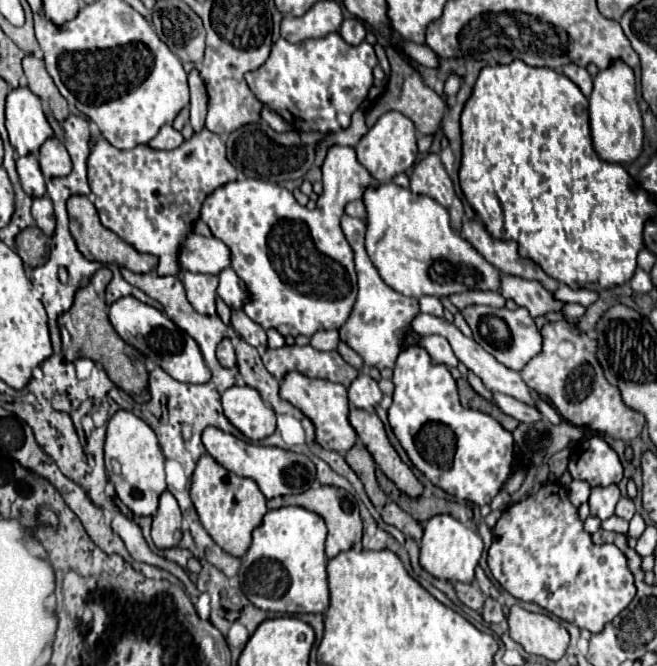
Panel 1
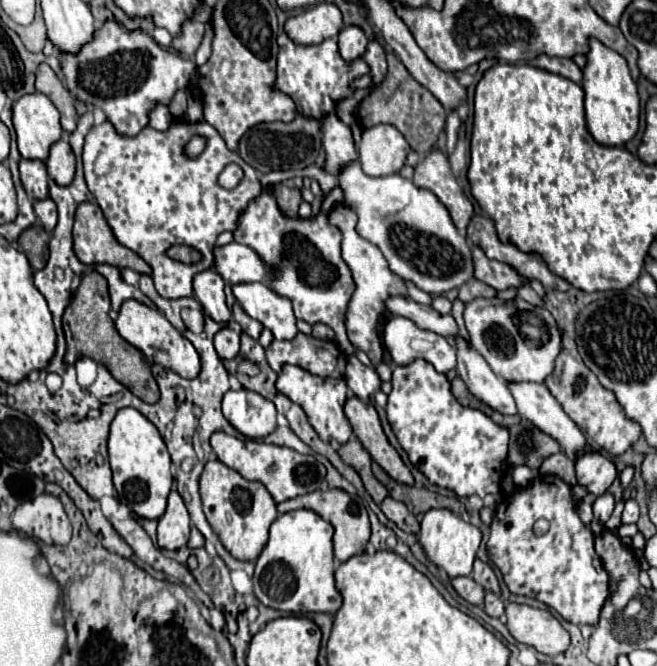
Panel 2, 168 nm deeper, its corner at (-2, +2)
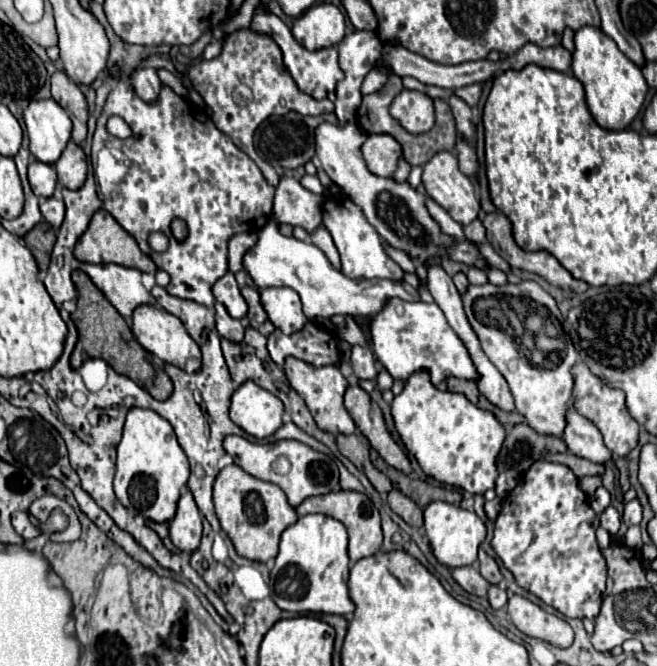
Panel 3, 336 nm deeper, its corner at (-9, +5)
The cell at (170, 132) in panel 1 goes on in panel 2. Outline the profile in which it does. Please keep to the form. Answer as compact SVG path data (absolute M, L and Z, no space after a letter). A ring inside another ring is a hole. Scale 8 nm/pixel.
M157 106L153 112L151 112L151 122L149 126L159 130L159 132L165 132L169 126L171 126L171 112L167 106Z

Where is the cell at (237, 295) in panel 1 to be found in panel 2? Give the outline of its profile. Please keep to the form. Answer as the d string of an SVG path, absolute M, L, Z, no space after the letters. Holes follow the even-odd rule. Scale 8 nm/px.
M233 284L231 288L233 288L233 294L235 294L237 302L241 304L241 308L251 318L259 320L265 328L269 328L277 340L291 340L299 332L289 298L275 294L267 284Z

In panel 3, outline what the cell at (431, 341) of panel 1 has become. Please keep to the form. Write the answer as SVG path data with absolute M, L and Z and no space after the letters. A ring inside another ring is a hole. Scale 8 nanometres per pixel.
M398 297L388 299L382 311L370 319L368 327L374 355L392 375L392 379L406 381L416 371L428 371L434 385L448 377L478 381L478 371L474 369L474 361L470 361L464 341L448 325L436 303L402 301Z

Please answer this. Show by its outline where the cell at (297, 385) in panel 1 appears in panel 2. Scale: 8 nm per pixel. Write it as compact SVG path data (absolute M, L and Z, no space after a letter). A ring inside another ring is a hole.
M285 364L279 378L277 378L277 390L283 392L287 398L291 398L295 404L299 404L305 410L309 424L315 428L315 432L319 434L319 438L323 442L345 444L351 438L351 426L349 426L349 420L345 418L345 412L343 412L343 404L347 400L345 380L321 378L321 376L309 374L301 366Z

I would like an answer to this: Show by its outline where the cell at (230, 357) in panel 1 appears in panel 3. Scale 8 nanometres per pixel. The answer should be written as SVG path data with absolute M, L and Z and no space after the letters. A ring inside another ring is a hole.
M216 303L216 329L218 333L234 343L240 343L244 337L244 327L238 319L230 317L230 313L226 311L226 307L222 303Z

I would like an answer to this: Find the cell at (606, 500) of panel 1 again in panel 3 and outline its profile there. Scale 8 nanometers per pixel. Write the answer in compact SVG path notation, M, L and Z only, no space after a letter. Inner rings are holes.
M608 507L602 515L600 515L600 525L610 533L610 535L616 535L618 529L620 529L620 515L614 507Z

